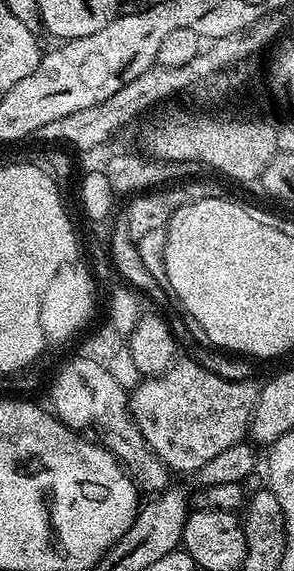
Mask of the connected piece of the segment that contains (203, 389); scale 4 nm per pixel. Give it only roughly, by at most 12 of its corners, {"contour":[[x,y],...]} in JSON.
{"contour":[[174,360],[129,393],[147,447],[196,474],[246,440],[258,382]]}

